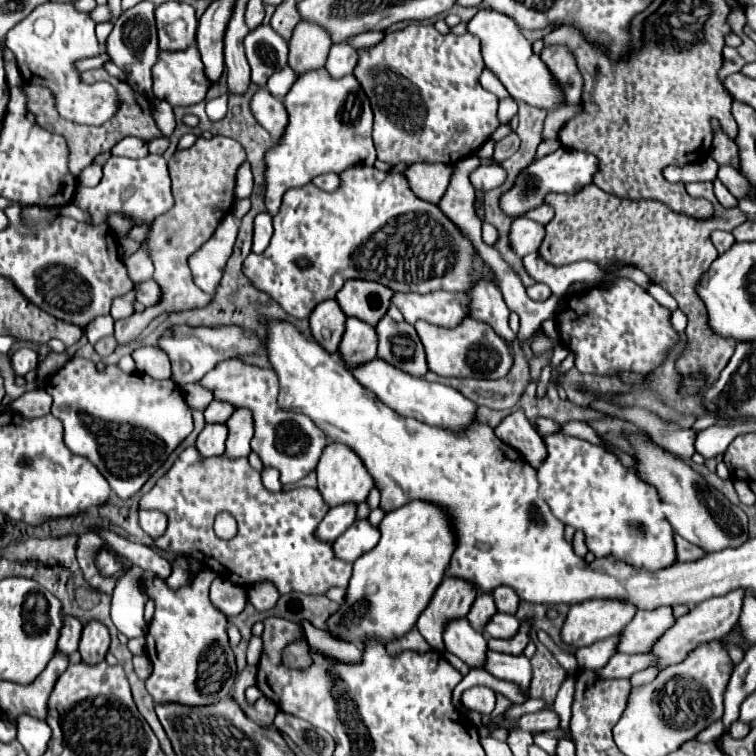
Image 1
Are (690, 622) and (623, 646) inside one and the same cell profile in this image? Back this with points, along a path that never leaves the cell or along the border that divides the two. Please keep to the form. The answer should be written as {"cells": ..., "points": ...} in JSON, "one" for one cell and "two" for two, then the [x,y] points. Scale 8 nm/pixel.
{"cells":"two","points":[[649,652],[657,642],[657,639],[660,639],[661,635],[664,635],[664,632],[674,625],[676,619]]}

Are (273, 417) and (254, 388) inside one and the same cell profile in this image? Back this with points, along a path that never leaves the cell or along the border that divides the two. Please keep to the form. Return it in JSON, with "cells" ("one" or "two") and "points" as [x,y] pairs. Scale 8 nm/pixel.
{"cells":"one","points":[[267,409],[264,402]]}

